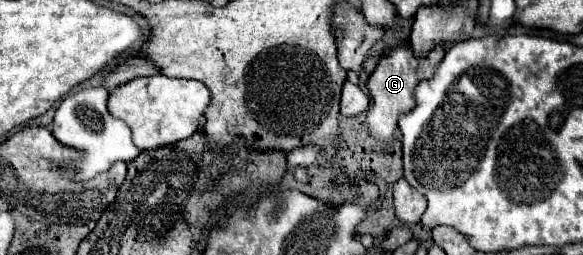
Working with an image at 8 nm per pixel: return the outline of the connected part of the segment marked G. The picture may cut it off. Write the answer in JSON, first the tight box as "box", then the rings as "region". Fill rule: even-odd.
{"box":[367,46,445,148],"region":[[[403,46],[403,48],[391,50],[387,56],[381,58],[375,72],[367,80],[369,94],[373,96],[373,104],[367,110],[367,130],[369,130],[369,136],[381,148],[395,140],[399,116],[411,112],[417,106],[415,104],[415,88],[417,88],[417,84],[423,82],[423,80],[433,78],[433,72],[435,72],[437,64],[443,60],[443,56],[445,56],[445,48],[433,48],[431,56],[427,56],[427,60],[415,60],[411,48]]]}

